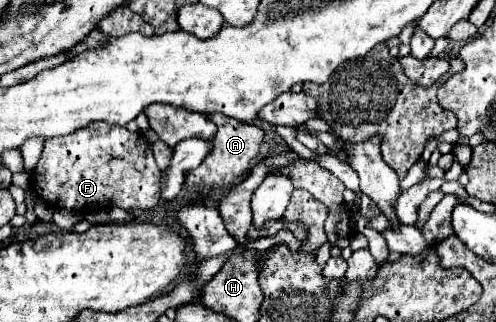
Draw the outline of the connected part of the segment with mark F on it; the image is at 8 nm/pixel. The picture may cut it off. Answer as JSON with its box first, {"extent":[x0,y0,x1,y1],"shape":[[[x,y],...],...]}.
{"extent":[33,122,161,212],"shape":[[[95,122],[95,126],[87,126],[87,130],[77,130],[75,134],[45,140],[41,158],[33,170],[33,190],[53,208],[67,208],[77,212],[101,212],[111,208],[149,210],[161,200],[161,174],[151,146],[141,132],[129,132],[123,126]]]}

